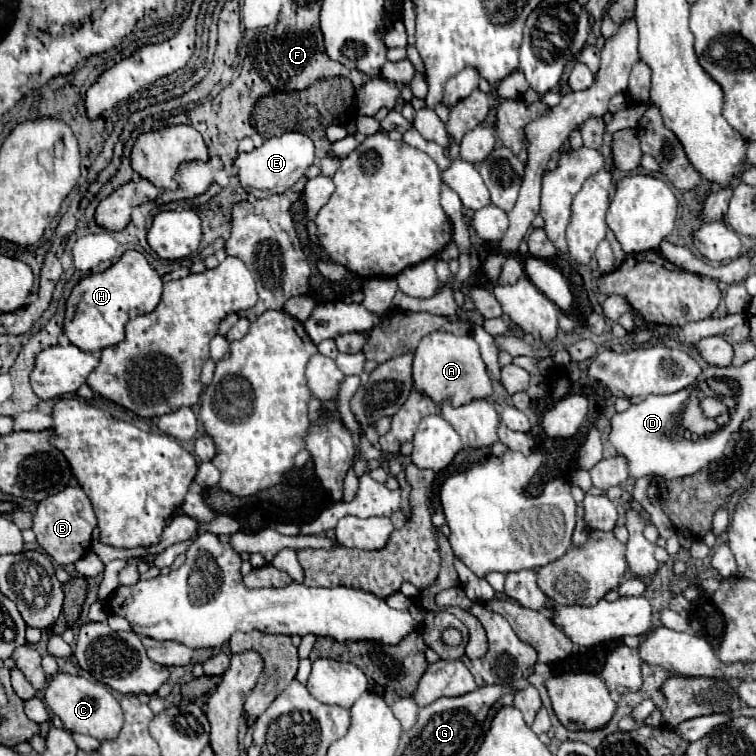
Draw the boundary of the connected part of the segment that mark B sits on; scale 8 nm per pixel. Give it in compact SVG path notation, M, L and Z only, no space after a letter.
M65 487L63 491L43 499L33 517L33 531L39 545L59 565L71 565L79 561L91 547L91 533L97 527L93 505L81 487Z

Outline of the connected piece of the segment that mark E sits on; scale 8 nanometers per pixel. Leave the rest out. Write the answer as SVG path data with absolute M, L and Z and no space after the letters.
M285 133L281 137L273 137L265 141L251 153L241 153L235 159L235 167L239 167L239 181L245 191L271 191L271 189L289 189L293 187L305 171L315 163L315 145L305 133Z

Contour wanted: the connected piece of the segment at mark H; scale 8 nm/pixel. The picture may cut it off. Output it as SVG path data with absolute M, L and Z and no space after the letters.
M125 251L123 257L103 273L83 277L67 299L65 335L83 351L103 351L125 339L125 325L137 317L151 313L161 301L163 281L149 265L143 253Z

